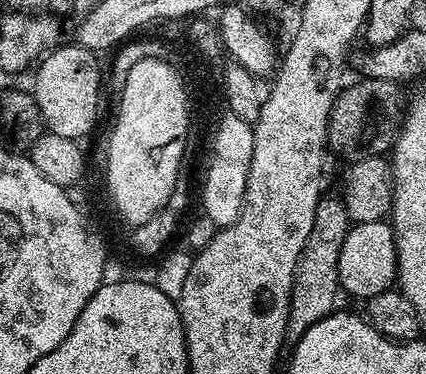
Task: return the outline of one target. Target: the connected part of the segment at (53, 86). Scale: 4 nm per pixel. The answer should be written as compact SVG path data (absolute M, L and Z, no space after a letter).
M66 46L55 47L37 64L38 76L34 79L32 94L39 105L42 122L49 134L82 141L85 140L85 135L93 129L94 122L98 119L98 98L102 95L102 75L98 72L99 56L95 52L89 51L87 47Z

